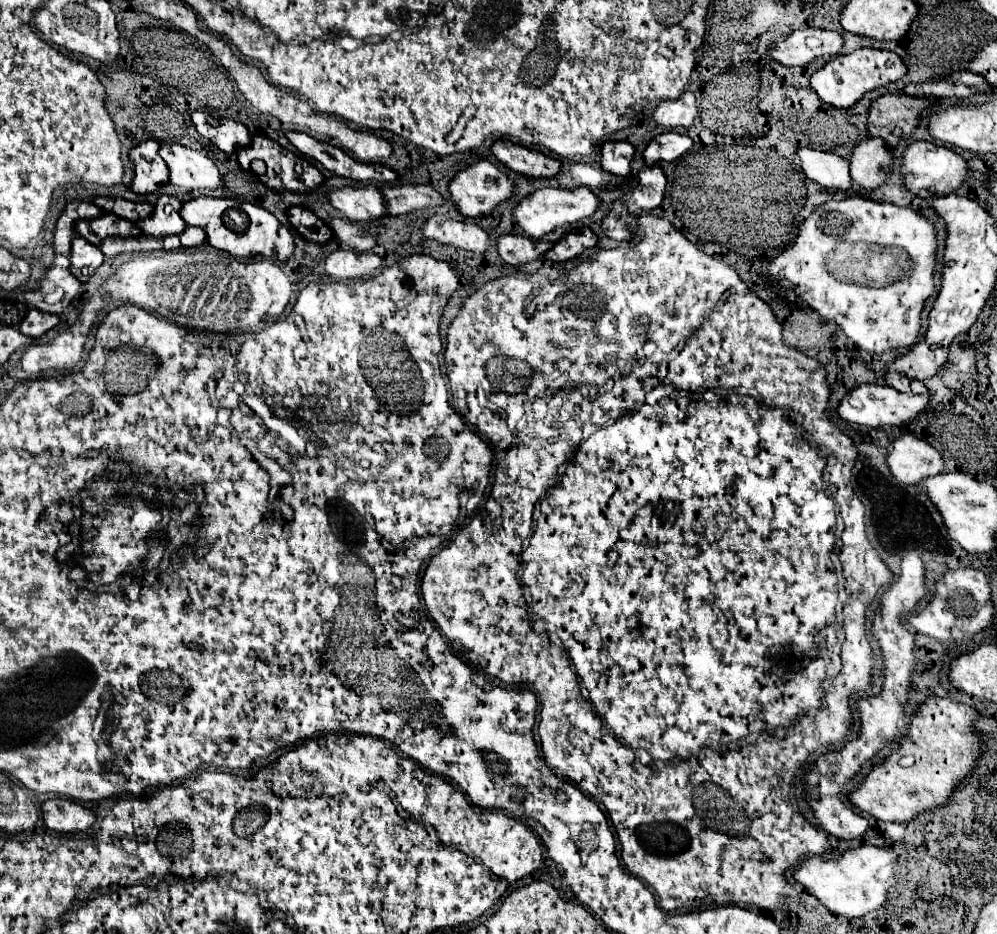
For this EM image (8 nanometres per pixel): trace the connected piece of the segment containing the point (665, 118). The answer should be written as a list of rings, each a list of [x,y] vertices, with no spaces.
[[[684,92],[676,100],[660,102],[652,114],[652,120],[664,128],[676,128],[676,126],[688,128],[688,126],[692,126],[696,116],[698,116],[696,98],[692,92]]]

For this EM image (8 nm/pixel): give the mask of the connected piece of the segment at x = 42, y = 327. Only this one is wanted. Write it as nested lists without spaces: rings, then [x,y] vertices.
[[[30,310],[28,316],[22,320],[20,324],[20,332],[24,336],[30,336],[30,338],[40,338],[42,334],[46,334],[48,330],[52,330],[54,326],[58,326],[60,318],[56,314],[44,314],[42,310]]]

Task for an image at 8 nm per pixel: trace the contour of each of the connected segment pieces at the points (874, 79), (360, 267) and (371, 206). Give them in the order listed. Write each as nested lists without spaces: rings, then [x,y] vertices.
[[[862,48],[844,56],[834,56],[830,62],[826,62],[822,68],[818,68],[810,78],[810,88],[818,94],[820,100],[834,108],[848,108],[850,104],[858,102],[866,92],[884,86],[888,82],[894,82],[906,74],[906,66],[900,60],[900,56],[888,52],[888,50],[876,50],[876,48]]]
[[[336,250],[326,258],[326,272],[334,280],[352,280],[366,278],[378,272],[382,260],[372,252],[352,252],[352,250]]]
[[[344,186],[330,190],[326,196],[330,204],[352,222],[368,222],[386,216],[384,198],[376,186]]]

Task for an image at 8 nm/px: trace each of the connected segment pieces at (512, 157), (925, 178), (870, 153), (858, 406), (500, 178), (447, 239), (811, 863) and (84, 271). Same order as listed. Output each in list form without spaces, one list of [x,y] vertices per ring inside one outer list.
[[[496,140],[492,144],[492,154],[510,170],[520,172],[528,178],[552,178],[560,172],[560,162],[548,158],[542,152],[512,144],[508,140]]]
[[[912,142],[904,156],[900,172],[908,180],[920,182],[934,194],[950,194],[962,186],[968,164],[956,152],[936,146],[934,142]]]
[[[880,138],[862,140],[850,152],[850,174],[852,182],[862,188],[876,188],[886,180],[892,156],[886,150],[886,144]]]
[[[912,380],[908,392],[896,392],[892,386],[880,386],[880,384],[860,384],[852,388],[838,406],[838,416],[844,422],[854,422],[860,426],[870,426],[870,428],[894,428],[894,426],[904,426],[916,416],[924,414],[924,408],[928,406],[928,390],[920,380]]]
[[[478,160],[452,178],[448,192],[462,216],[482,216],[512,196],[512,180],[488,160]]]
[[[432,214],[426,218],[422,226],[422,234],[426,238],[434,238],[442,244],[452,244],[462,250],[472,250],[472,252],[486,252],[490,238],[488,234],[474,222],[468,220],[450,220],[440,214]]]
[[[858,846],[848,848],[838,858],[826,860],[822,856],[812,856],[804,860],[796,872],[792,872],[792,878],[804,888],[804,892],[818,898],[820,904],[824,904],[828,910],[848,918],[858,918],[886,902],[890,886],[896,884],[896,872],[898,860],[892,848]]]
[[[80,236],[72,238],[70,272],[80,282],[86,282],[102,262],[104,262],[104,254],[98,246],[92,246],[90,242],[84,242],[84,238],[80,238]]]

